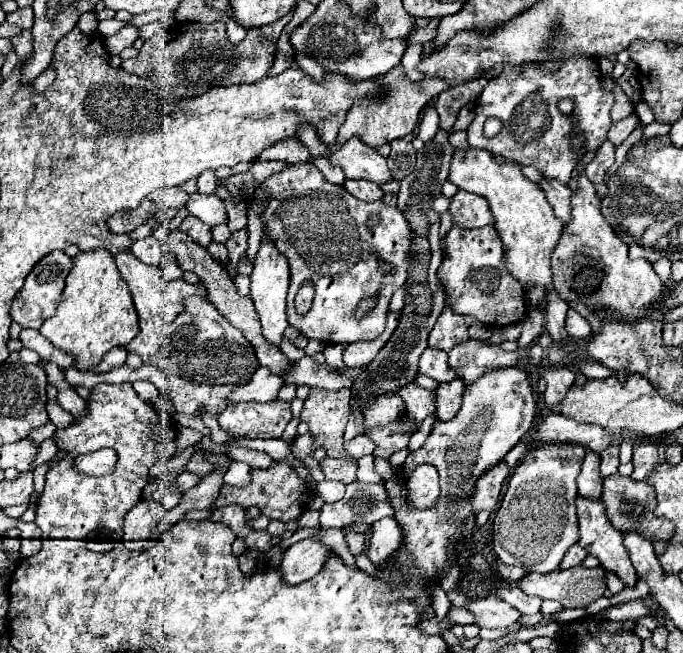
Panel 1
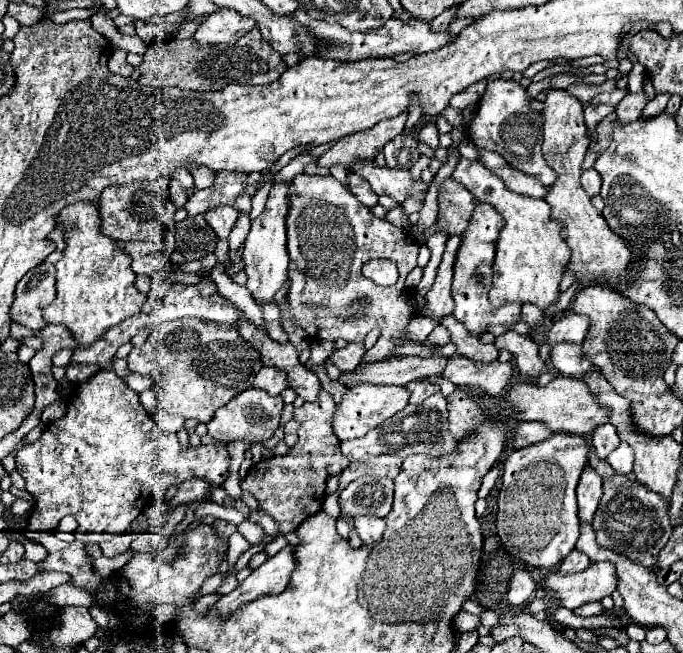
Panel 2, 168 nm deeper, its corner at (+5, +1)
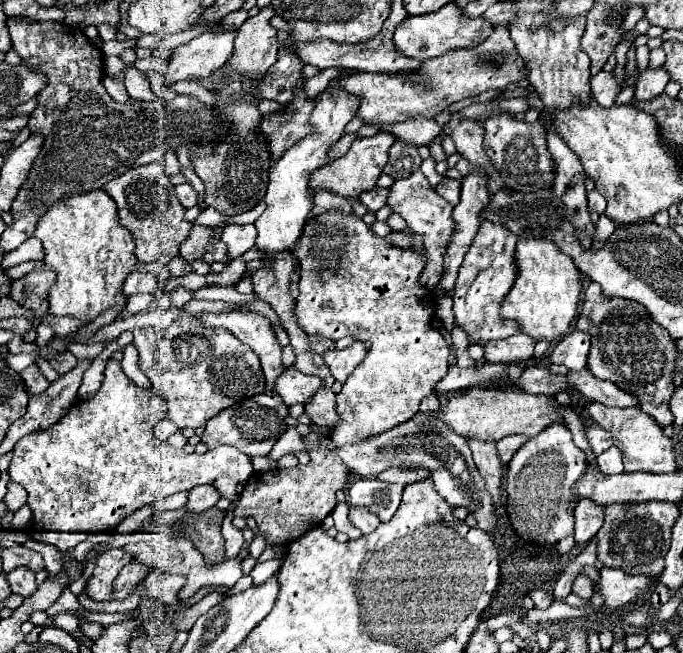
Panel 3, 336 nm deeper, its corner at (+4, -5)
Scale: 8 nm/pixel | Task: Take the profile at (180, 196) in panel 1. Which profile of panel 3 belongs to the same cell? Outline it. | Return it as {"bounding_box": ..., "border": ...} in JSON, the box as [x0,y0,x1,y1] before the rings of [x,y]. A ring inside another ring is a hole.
{"bounding_box":[176,184,196,208],"border":[[[180,184],[180,186],[176,186],[176,196],[178,196],[178,200],[180,200],[180,204],[182,204],[184,208],[196,206],[196,192],[194,192],[194,188],[192,188],[190,184]]]}

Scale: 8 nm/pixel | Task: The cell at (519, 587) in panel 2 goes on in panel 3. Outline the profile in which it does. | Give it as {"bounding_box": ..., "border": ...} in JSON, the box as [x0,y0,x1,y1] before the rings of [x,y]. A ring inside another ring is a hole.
{"bounding_box":[526,589,553,608],"border":[[[531,589],[526,595],[533,600],[535,606],[544,606],[544,608],[548,608],[553,602],[551,598],[549,599],[549,595],[541,589]]]}

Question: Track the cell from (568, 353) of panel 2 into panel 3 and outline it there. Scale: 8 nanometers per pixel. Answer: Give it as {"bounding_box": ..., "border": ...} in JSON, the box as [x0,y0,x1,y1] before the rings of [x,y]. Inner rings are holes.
{"bounding_box":[568,368,638,406],"border":[[[588,368],[584,370],[570,370],[568,372],[568,384],[574,386],[580,394],[584,394],[592,402],[602,402],[606,406],[638,406],[638,398],[632,394],[626,394],[624,390],[618,390],[612,382],[598,380],[594,374],[590,374]]]}

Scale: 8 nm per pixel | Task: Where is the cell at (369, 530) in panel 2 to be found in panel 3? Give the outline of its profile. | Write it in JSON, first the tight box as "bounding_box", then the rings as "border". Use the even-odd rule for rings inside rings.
{"bounding_box":[350,506,380,534],"border":[[[350,506],[350,522],[360,528],[364,534],[370,534],[378,528],[380,518],[374,518],[374,514],[370,514],[370,510],[362,510],[362,508],[352,508]]]}

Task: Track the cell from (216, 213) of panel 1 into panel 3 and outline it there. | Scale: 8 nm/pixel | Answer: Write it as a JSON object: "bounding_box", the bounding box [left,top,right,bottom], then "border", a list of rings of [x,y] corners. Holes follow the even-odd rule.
{"bounding_box":[220,224,254,258],"border":[[[226,224],[220,240],[228,246],[228,256],[238,258],[254,246],[254,224]]]}

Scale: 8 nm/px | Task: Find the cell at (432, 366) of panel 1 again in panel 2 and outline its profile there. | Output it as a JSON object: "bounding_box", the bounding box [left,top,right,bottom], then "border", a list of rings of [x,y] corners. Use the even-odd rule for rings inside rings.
{"bounding_box":[445,356,513,396],"border":[[[453,356],[447,362],[445,378],[455,386],[479,386],[491,396],[499,396],[513,376],[511,362],[473,362],[463,356]]]}

